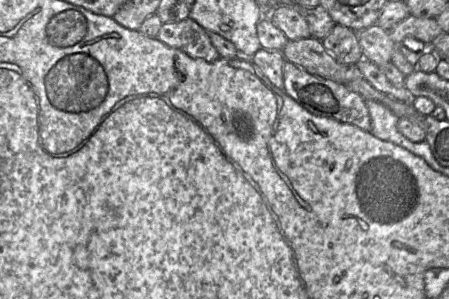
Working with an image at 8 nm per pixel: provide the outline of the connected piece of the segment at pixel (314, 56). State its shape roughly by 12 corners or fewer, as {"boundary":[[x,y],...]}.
{"boundary":[[314,37],[288,40],[282,55],[310,74],[347,84],[364,78]]}

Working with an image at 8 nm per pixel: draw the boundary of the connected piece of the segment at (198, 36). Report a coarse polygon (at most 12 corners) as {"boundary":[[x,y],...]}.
{"boundary":[[189,17],[163,23],[156,38],[193,58],[220,57]]}

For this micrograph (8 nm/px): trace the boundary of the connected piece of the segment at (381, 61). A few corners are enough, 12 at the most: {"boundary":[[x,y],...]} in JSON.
{"boundary":[[374,24],[354,32],[363,58],[377,66],[391,61],[397,44]]}

